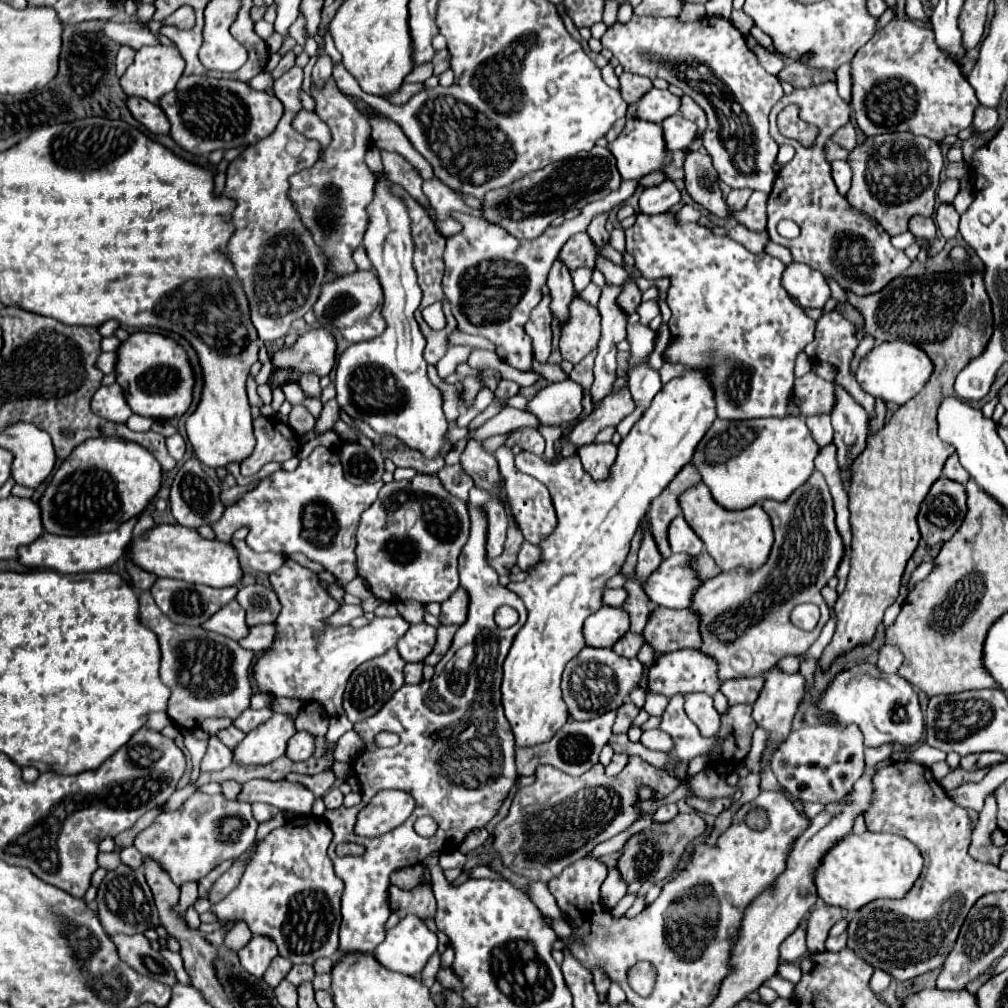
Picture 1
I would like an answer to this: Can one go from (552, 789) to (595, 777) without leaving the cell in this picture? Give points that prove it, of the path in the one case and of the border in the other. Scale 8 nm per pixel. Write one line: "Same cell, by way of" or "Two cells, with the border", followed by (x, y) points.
Same cell, by way of (573, 787)

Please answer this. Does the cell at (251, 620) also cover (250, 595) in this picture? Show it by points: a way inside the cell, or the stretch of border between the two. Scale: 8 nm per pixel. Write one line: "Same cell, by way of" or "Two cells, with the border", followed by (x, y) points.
Same cell, by way of (257, 608)

